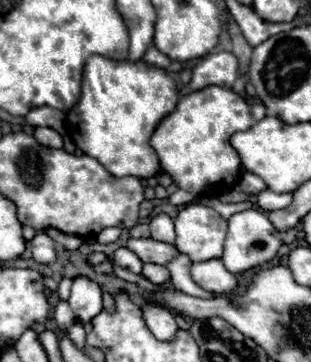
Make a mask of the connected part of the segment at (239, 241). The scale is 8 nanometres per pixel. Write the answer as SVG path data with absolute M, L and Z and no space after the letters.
M246 209L246 211L240 211L228 219L228 235L224 241L222 263L226 265L226 269L230 273L238 275L238 273L244 273L252 267L272 261L278 255L280 247L282 247L280 231L268 221L266 213L262 213L258 209Z

